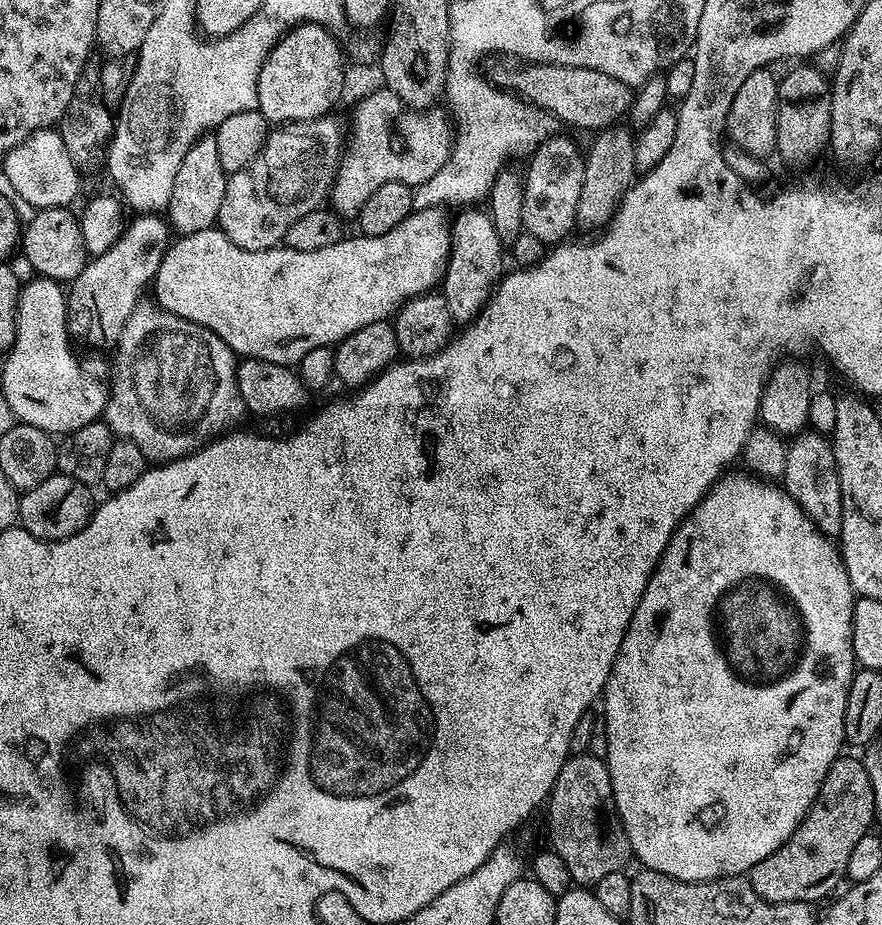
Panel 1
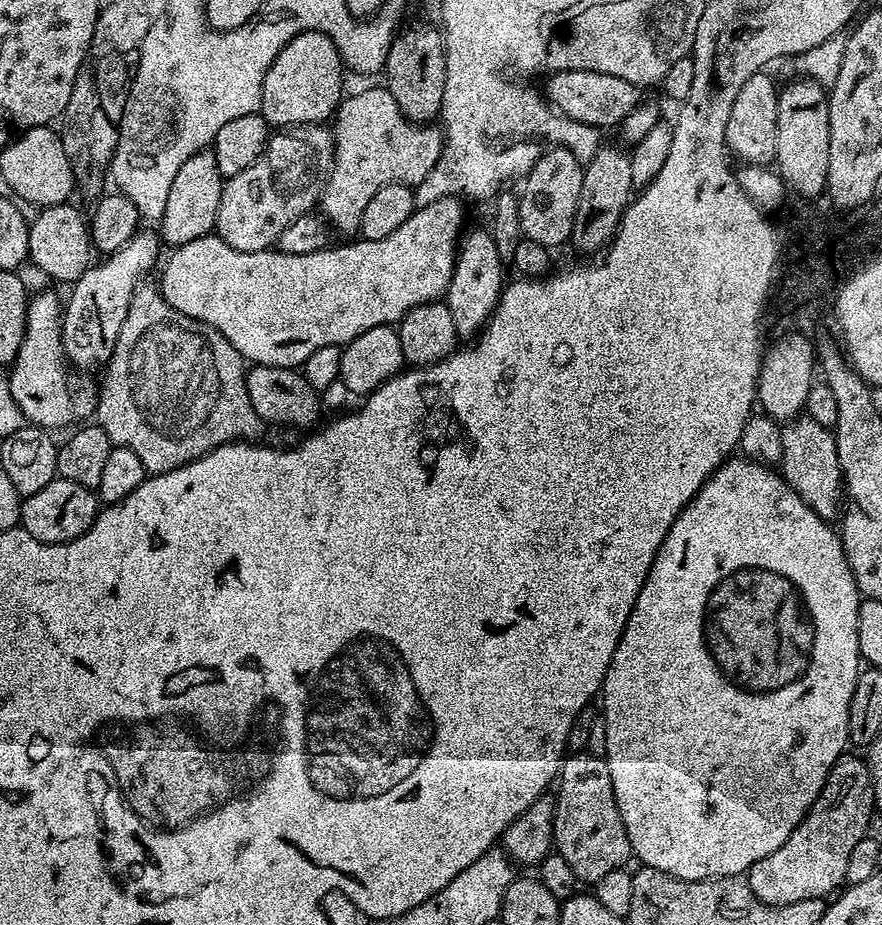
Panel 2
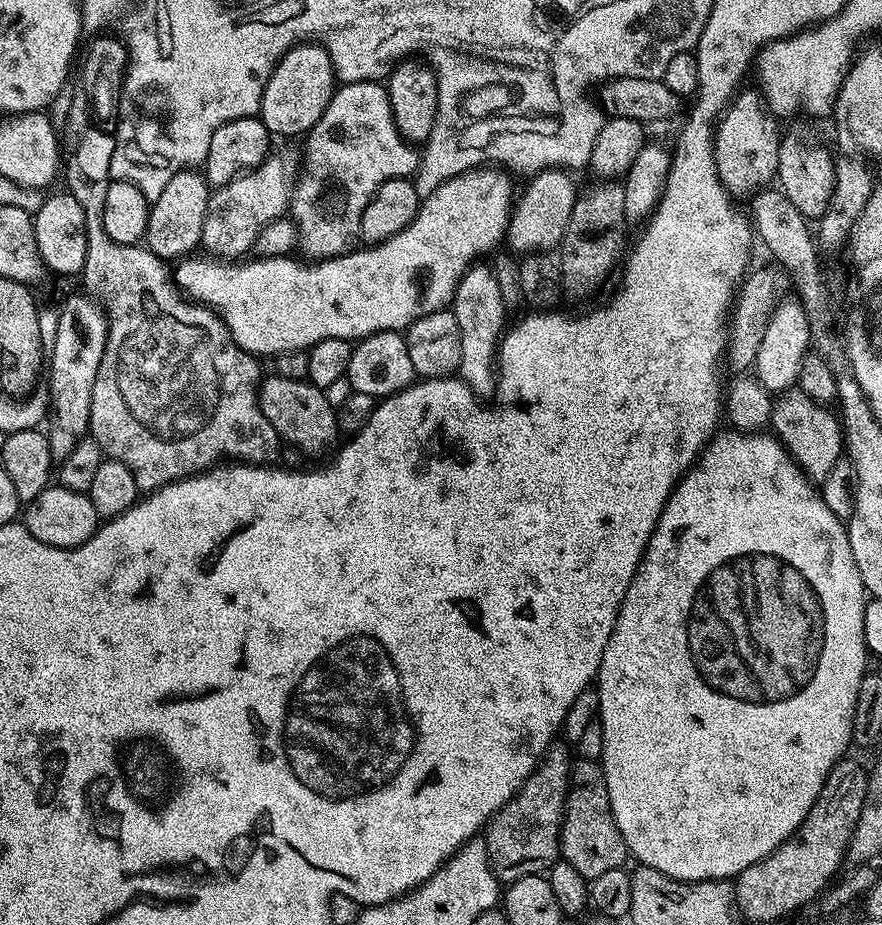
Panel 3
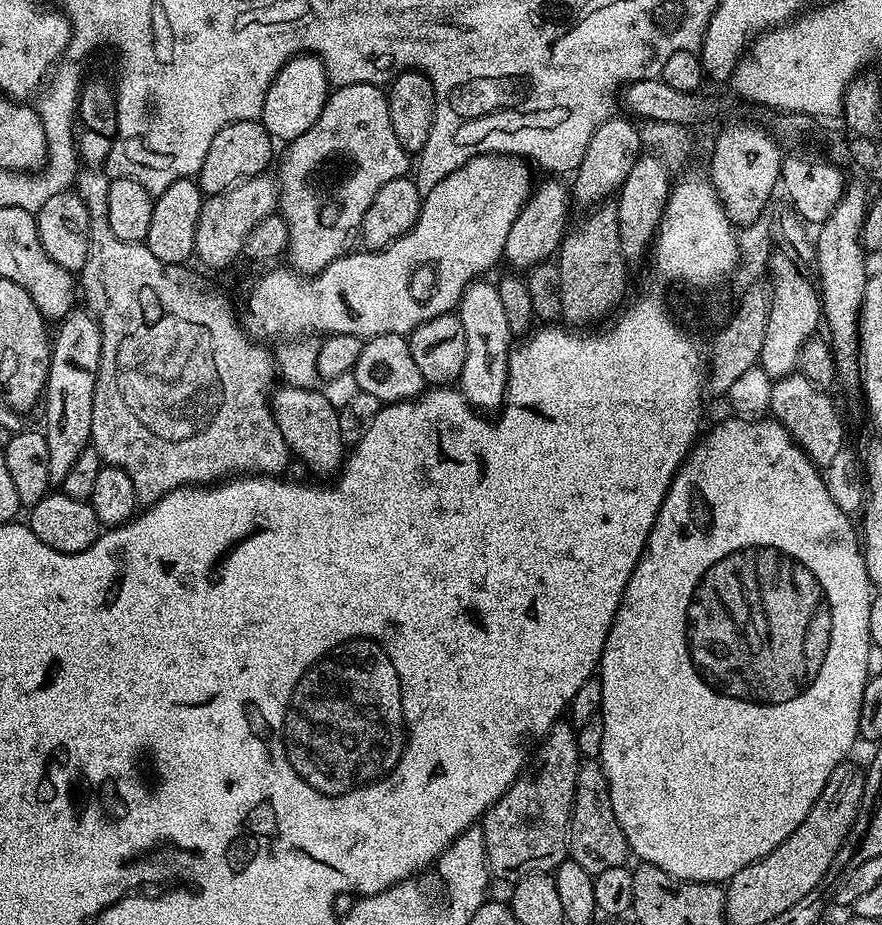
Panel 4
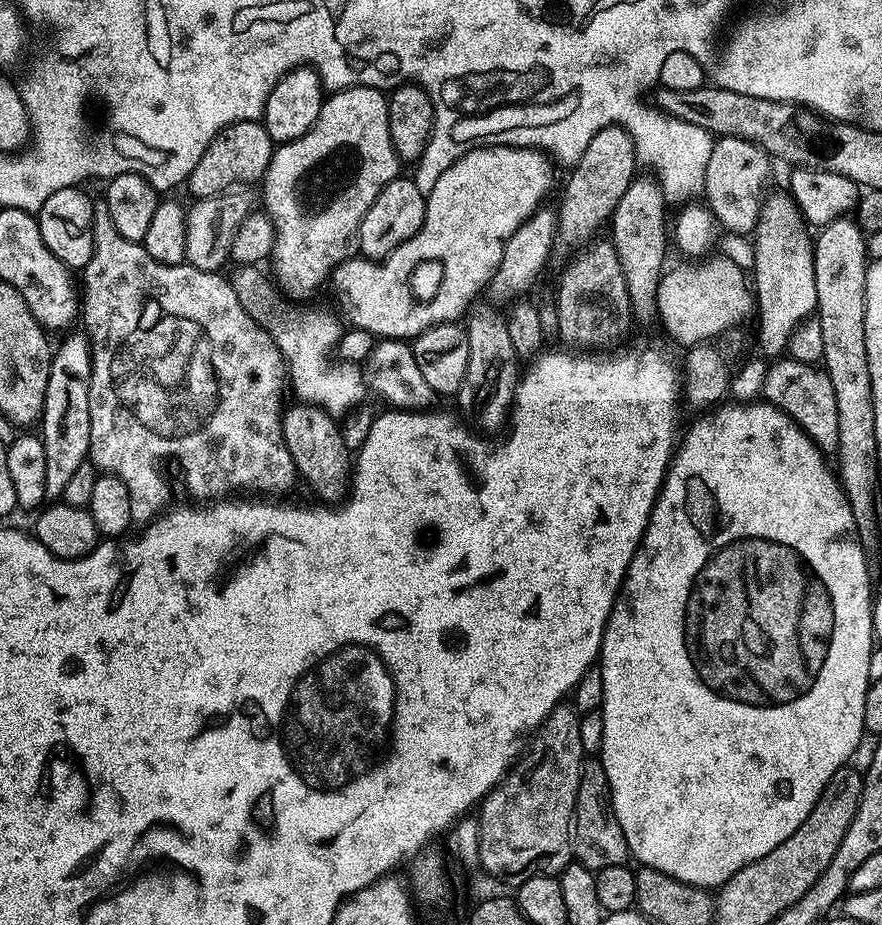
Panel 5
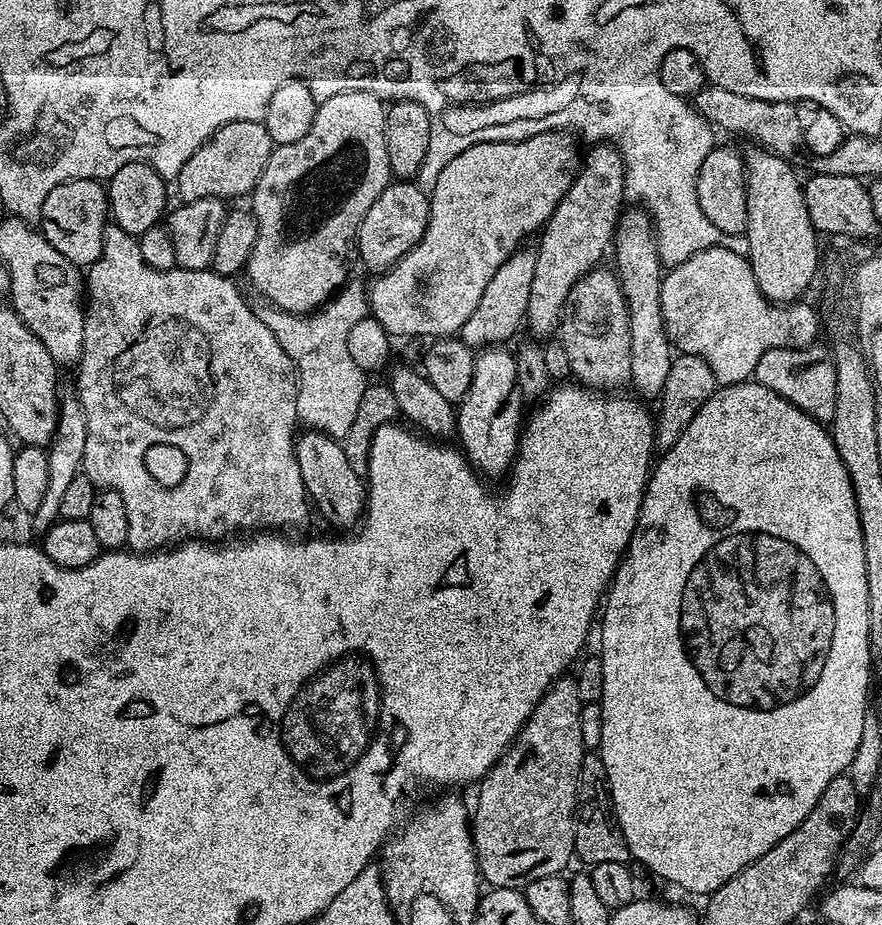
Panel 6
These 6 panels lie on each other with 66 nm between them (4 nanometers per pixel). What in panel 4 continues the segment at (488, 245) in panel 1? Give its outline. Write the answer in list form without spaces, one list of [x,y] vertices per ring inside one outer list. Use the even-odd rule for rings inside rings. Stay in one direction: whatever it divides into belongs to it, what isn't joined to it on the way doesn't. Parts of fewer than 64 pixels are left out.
[[[488,278],[473,280],[460,295],[458,315],[466,334],[466,362],[462,362],[459,391],[473,408],[488,414],[495,413],[504,403],[504,392],[508,389],[508,354],[514,347],[499,287],[491,284]]]

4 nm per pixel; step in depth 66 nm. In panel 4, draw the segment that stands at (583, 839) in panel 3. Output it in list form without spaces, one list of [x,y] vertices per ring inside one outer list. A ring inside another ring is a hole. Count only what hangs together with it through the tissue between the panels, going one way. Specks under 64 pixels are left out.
[[[596,762],[581,763],[576,775],[570,825],[570,859],[578,862],[582,870],[593,874],[614,866],[625,866],[630,860],[628,839],[614,814],[608,779],[604,777],[604,769]]]

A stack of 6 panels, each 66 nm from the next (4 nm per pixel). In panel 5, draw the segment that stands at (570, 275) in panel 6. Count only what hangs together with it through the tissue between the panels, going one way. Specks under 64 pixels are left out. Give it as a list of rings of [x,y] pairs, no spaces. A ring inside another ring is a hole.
[[[611,124],[609,128],[598,130],[594,138],[590,138],[590,146],[586,146],[582,158],[569,171],[573,172],[564,184],[564,197],[560,200],[560,208],[558,207],[559,243],[580,250],[589,242],[595,241],[596,231],[611,221],[622,194],[626,194],[633,180],[637,179],[636,168],[638,169],[636,147],[625,128]]]

